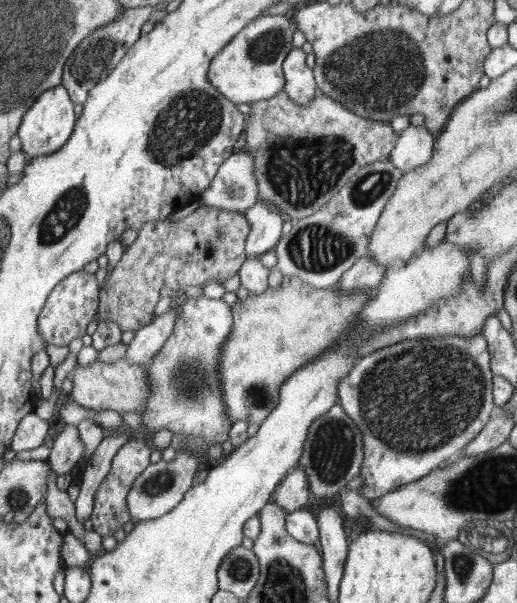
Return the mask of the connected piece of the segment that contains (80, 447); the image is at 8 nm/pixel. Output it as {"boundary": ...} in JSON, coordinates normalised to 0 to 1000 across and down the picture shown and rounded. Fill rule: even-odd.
{"boundary":[[[124,703],[124,711],[112,718],[112,725],[101,735],[91,765],[114,789],[137,784],[147,769],[166,760],[172,758],[162,755],[162,735],[155,731],[149,703]]]}

